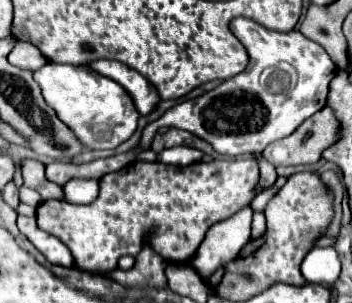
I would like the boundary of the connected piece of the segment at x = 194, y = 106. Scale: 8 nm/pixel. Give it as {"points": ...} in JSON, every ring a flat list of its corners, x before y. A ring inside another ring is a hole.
{"points":[[241,16,233,18,229,26,249,54,249,64,241,74,225,80,199,98,181,102,167,110,159,120,145,127,135,150,105,160,93,160,89,164,53,162,47,164,45,178,63,186,71,178,101,178,113,170,121,170,133,162,137,154,151,148,153,138,161,127,187,130,209,142,215,152,227,156,263,152,267,144,289,136,299,124,327,104,327,90,331,78,335,76,335,64,323,46,309,40,299,30,273,32]]}

